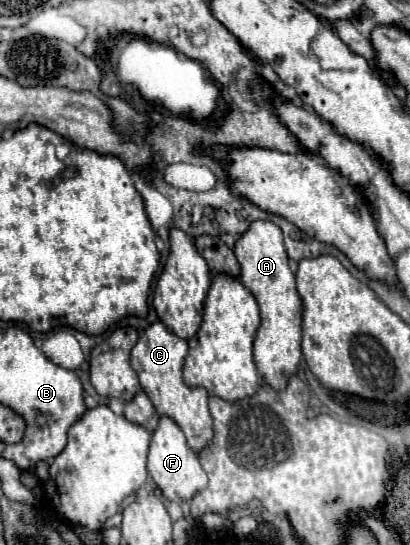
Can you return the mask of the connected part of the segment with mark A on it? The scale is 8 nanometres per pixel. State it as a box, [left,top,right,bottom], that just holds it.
[234,220,302,388]

